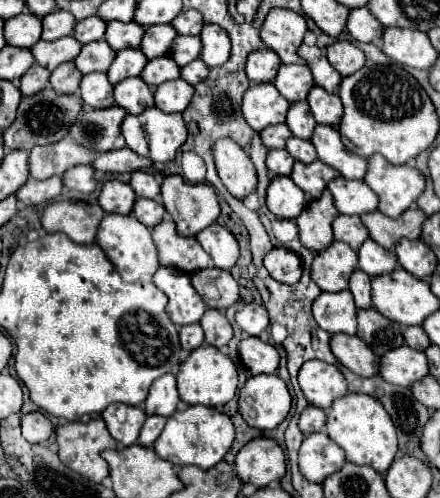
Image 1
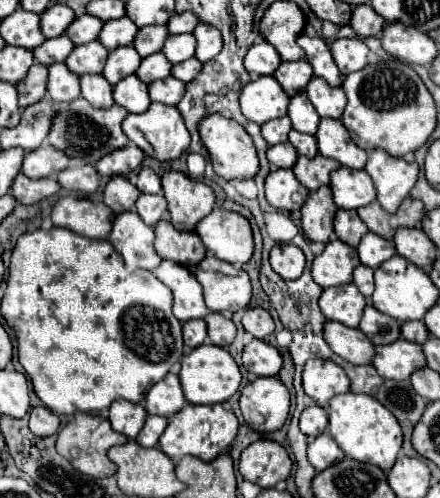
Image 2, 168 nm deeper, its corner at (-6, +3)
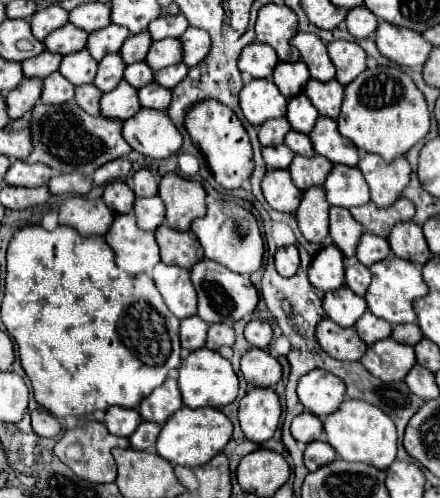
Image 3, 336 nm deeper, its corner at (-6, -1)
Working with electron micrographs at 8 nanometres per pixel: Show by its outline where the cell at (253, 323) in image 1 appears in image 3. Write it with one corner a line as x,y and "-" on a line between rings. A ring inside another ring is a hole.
252,320
246,324
244,328
244,336
246,340
256,346
256,348
266,348
272,340
272,328
268,322
260,322
260,320

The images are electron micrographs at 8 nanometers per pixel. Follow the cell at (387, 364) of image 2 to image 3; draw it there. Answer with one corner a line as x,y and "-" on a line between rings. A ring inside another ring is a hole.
386,338
382,342
368,346
360,362
376,378
382,378
386,382
396,382
406,378
410,368
416,364
416,354
412,346

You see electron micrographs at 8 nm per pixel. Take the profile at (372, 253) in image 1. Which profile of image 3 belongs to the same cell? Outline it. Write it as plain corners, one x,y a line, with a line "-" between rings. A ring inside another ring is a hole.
370,232
362,234
362,240
360,240
358,252
356,252
358,262
362,262
364,266
372,266
372,264
384,260
388,254
390,254
388,240
380,238
376,234
370,234

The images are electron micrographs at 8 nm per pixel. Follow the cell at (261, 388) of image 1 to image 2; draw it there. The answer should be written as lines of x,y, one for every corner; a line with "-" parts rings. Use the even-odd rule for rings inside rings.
256,378
240,392
240,410
248,426
260,434
276,432
288,418
290,392
280,378

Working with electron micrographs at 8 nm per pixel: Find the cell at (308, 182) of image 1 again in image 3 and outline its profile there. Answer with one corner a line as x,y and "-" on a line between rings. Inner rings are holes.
294,156
294,162
290,164
290,174
294,184
300,190
308,190
312,186
322,186
326,180
326,174
332,170
332,162
322,158
322,156
312,156
312,158
304,158
304,156

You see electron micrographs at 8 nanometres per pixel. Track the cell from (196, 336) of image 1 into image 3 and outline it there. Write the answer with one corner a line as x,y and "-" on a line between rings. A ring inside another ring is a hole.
186,318
180,322
180,340
182,348
186,350
198,350
206,344
206,328
208,324
202,322
202,318

